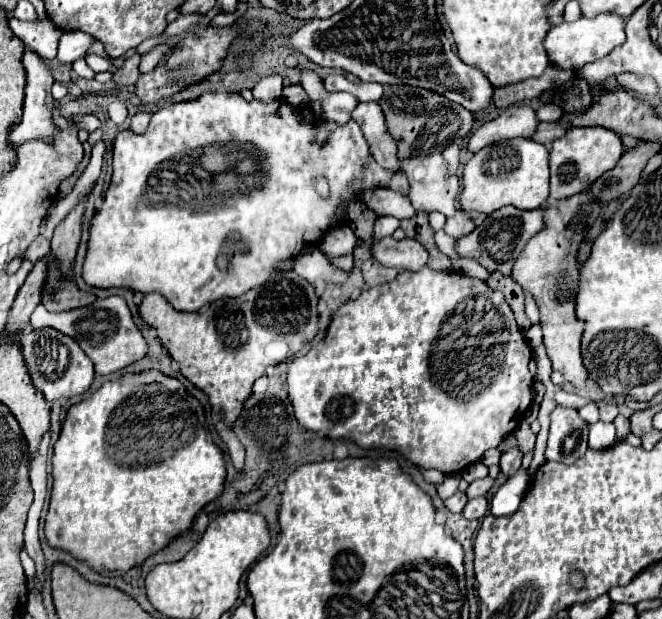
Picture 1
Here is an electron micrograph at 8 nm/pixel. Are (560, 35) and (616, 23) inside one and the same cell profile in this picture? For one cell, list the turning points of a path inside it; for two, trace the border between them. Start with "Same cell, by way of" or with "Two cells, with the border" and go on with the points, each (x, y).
Same cell, by way of (588, 30)

